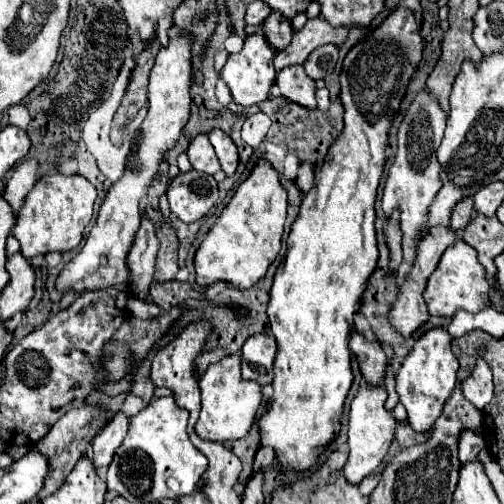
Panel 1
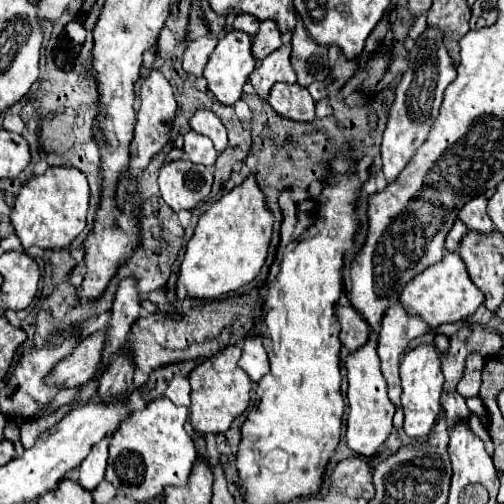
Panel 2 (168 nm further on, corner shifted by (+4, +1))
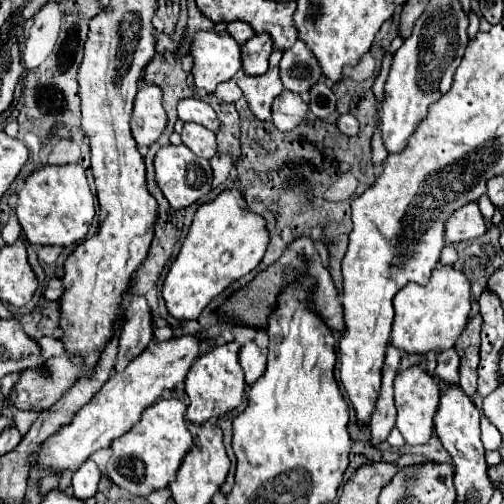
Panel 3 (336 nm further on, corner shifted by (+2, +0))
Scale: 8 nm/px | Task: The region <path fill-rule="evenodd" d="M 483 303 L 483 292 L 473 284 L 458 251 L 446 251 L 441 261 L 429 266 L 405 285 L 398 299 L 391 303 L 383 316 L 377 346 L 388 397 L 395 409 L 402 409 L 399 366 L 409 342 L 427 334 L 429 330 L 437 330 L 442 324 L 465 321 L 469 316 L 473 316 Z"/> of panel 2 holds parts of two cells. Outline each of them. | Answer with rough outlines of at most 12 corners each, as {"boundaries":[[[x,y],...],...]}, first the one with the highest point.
{"boundaries":[[[446,251],[397,301],[428,329],[473,316],[484,295]],[[397,300],[385,312],[377,352],[388,397],[402,409],[399,366],[411,340],[429,331]]]}

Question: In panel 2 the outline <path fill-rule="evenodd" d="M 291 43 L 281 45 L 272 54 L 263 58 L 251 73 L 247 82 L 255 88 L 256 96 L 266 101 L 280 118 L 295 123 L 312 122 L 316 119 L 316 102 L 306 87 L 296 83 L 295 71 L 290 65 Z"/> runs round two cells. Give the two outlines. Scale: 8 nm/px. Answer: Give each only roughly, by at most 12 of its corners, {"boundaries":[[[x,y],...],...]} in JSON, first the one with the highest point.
{"boundaries":[[[291,43],[263,58],[247,79],[268,99],[274,84],[296,83]],[[279,82],[266,99],[280,118],[316,119],[316,102],[306,87]]]}

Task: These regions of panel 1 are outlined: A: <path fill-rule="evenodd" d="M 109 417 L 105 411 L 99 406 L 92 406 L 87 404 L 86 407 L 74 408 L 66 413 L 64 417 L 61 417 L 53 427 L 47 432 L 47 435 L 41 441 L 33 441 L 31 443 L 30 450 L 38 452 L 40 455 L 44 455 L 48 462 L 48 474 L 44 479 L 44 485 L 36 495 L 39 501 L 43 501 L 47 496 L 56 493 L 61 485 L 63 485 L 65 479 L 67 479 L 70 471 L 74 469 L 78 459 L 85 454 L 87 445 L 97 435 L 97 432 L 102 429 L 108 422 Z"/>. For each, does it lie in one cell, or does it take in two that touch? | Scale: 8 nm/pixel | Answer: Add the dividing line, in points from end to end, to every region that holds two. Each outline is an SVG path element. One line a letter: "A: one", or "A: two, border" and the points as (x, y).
A: one

